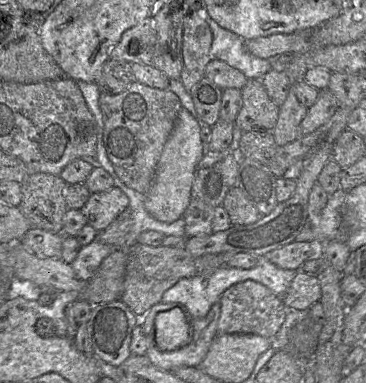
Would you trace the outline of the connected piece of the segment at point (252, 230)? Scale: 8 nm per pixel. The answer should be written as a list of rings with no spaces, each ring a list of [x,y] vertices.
[[[319,146],[308,158],[301,175],[296,180],[293,195],[285,202],[278,203],[274,210],[263,215],[257,222],[250,225],[231,225],[225,231],[211,233],[205,236],[190,237],[186,240],[184,249],[193,257],[205,254],[218,253],[248,253],[256,257],[265,256],[267,253],[295,241],[296,236],[303,230],[308,218],[308,200],[313,185],[321,173],[324,165],[332,156],[331,146]]]

